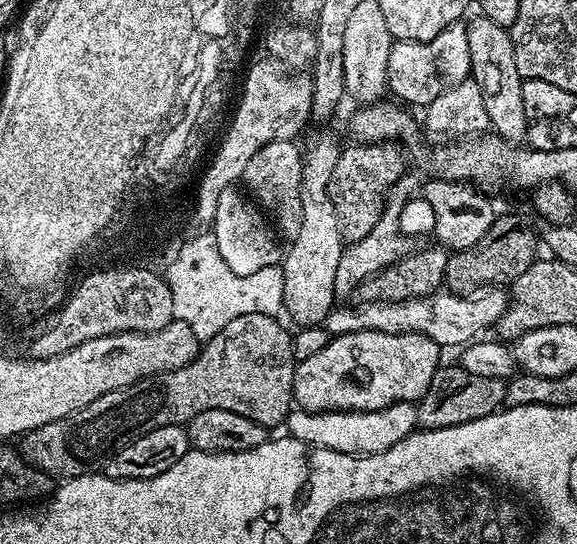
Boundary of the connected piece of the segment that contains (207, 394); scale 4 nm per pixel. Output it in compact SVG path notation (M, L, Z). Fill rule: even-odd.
M241 314L241 318L233 318L225 330L213 334L213 338L200 347L193 362L181 366L176 372L159 372L146 380L138 380L128 388L120 388L97 398L97 402L89 402L89 406L57 422L49 422L37 430L23 433L22 455L42 468L48 476L72 480L75 476L100 471L120 448L149 434L149 430L174 424L186 426L203 410L233 410L233 414L241 414L241 418L253 418L253 422L262 428L274 430L278 424L280 427L293 410L293 378L297 361L291 345L292 333L287 333L279 322L276 317L265 314Z

